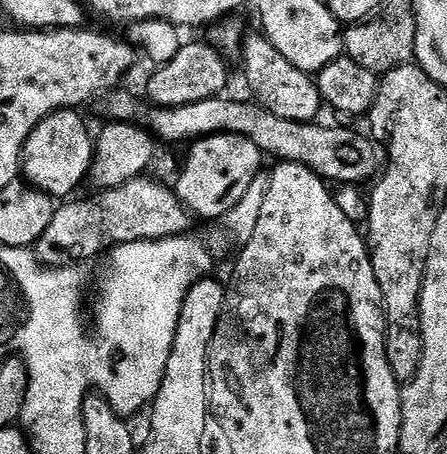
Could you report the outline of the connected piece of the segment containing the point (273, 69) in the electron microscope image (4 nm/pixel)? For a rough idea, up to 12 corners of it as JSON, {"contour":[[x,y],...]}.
{"contour":[[263,35],[246,36],[245,81],[271,115],[318,120],[321,93]]}

